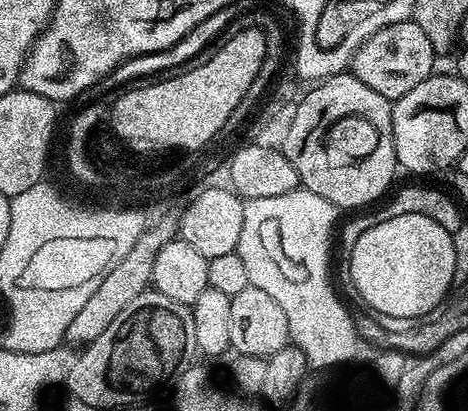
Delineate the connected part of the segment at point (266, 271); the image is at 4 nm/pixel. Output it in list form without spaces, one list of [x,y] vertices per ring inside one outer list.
[[[296,189],[289,193],[281,193],[281,197],[257,197],[256,199],[246,200],[243,204],[245,209],[245,222],[241,224],[241,241],[238,245],[238,253],[241,261],[245,261],[245,270],[249,272],[249,281],[252,287],[257,289],[265,289],[265,293],[269,293],[269,297],[273,297],[273,301],[277,301],[277,305],[281,305],[281,309],[285,309],[285,315],[291,315],[291,307],[295,307],[295,295],[299,295],[299,291],[303,291],[303,283],[319,283],[319,287],[323,287],[323,259],[333,259],[333,249],[331,249],[331,234],[336,234],[337,223],[335,227],[335,215],[337,209],[325,197],[321,197],[317,193],[306,189]]]

